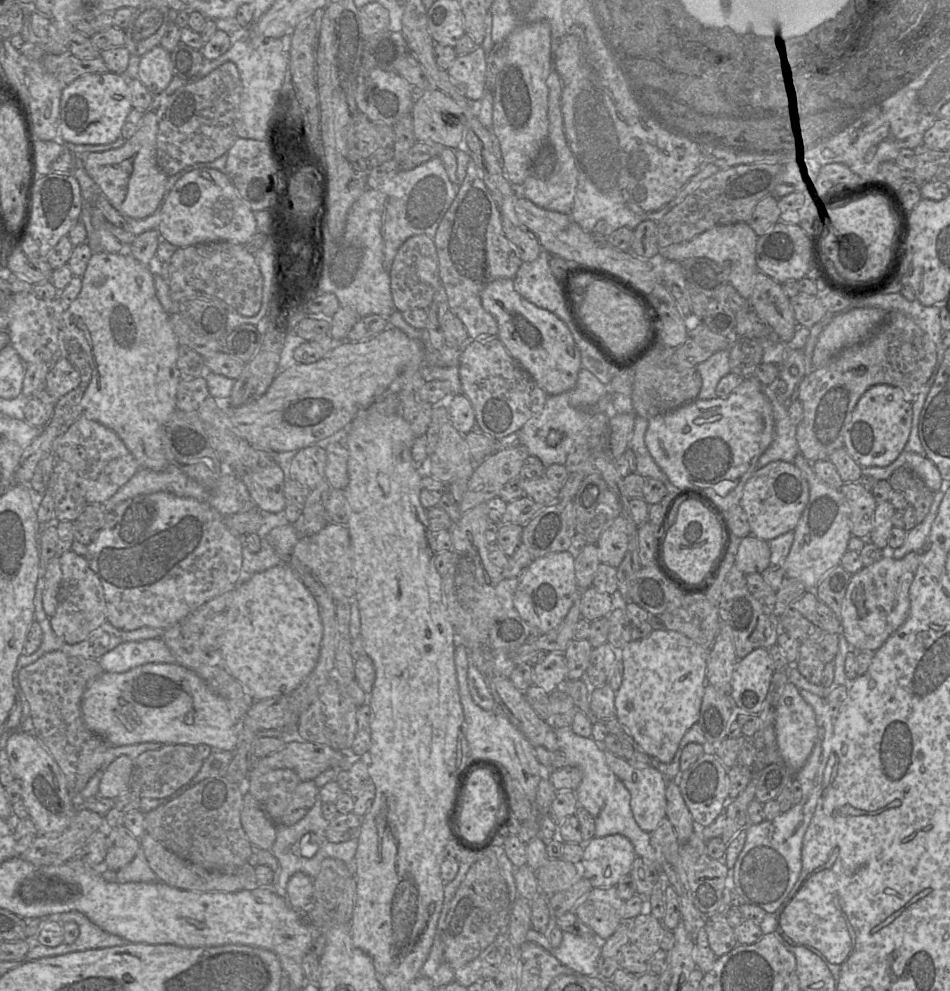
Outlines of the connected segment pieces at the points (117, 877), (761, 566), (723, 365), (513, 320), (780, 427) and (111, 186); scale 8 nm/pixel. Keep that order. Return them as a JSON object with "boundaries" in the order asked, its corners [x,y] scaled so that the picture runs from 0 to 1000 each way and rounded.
{"boundaries":[[[[147,856],[140,868],[132,875],[124,879],[113,876],[112,872],[107,872],[101,877],[107,885],[115,890],[134,891],[134,890],[166,890],[165,883],[158,876],[151,858]]],[[[793,540],[781,543],[774,560],[774,571],[784,580],[801,579],[811,568],[812,556],[808,546]]],[[[762,352],[752,356],[732,371],[739,382],[739,390],[734,403],[745,404],[755,401],[754,391],[757,384],[768,376],[767,353]]],[[[539,282],[515,286],[506,296],[506,304],[524,327],[523,340],[577,399],[587,399],[605,391],[613,372],[612,358],[601,333],[592,322],[552,302],[542,293]]],[[[803,390],[803,395],[813,408],[816,432],[812,449],[800,460],[797,472],[801,472],[814,465],[836,466],[841,458],[841,451],[838,443],[839,429],[833,427],[829,411],[826,406],[820,405],[815,395]]],[[[161,111],[152,113],[148,125],[143,134],[132,145],[123,150],[95,154],[88,157],[87,166],[106,196],[129,219],[152,221],[167,212],[176,195],[177,178],[171,174],[164,160],[164,143],[166,134],[166,117]]]]}

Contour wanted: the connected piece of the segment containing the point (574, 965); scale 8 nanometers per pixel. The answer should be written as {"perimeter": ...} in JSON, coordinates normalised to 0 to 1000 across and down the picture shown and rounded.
{"perimeter":[[[594,940],[589,955],[582,958],[581,962],[594,975],[611,984],[628,984],[635,950],[627,943],[612,946]]]}

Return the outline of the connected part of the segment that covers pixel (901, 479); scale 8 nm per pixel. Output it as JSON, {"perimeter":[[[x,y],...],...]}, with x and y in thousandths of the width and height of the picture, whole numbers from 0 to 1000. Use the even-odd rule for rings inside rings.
{"perimeter":[[[948,470],[935,483],[940,495],[948,497],[955,514],[951,518],[952,534],[957,536],[968,529],[977,520],[982,508],[983,497],[971,483],[957,471]]]}

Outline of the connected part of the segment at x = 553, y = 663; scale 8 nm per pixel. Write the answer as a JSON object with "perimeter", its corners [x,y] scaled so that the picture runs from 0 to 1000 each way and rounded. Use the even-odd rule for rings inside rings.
{"perimeter":[[[576,658],[573,664],[561,672],[561,691],[576,700],[597,686],[597,668],[593,658]]]}

